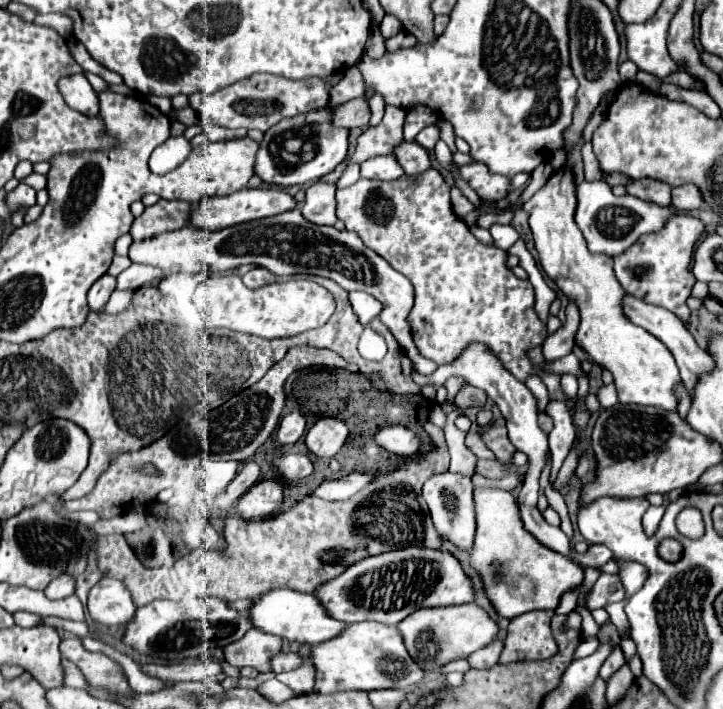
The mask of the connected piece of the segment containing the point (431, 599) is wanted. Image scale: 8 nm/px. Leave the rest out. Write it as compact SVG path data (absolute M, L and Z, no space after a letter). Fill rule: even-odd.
M406 548L356 562L354 566L350 566L350 570L346 570L346 574L334 578L334 582L320 586L316 590L316 596L338 620L376 620L396 626L420 608L474 602L474 586L470 576L464 572L464 566L454 554L446 550Z

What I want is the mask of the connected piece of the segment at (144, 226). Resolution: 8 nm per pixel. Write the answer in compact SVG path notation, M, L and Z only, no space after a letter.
M158 200L154 206L148 206L142 216L132 222L130 236L140 242L154 238L162 232L174 232L184 226L190 226L192 204L184 200Z

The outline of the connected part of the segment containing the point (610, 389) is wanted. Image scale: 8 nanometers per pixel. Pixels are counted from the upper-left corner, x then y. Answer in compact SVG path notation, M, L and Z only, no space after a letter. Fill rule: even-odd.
M614 384L602 386L602 388L600 388L600 392L598 392L596 396L598 396L598 402L600 402L600 406L602 406L602 408L610 408L612 404L616 404L616 402L618 402L618 398L616 398L616 386L614 386Z

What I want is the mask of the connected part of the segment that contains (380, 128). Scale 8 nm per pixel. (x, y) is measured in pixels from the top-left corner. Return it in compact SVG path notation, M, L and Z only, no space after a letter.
M386 106L386 114L382 118L382 122L378 126L370 126L366 128L360 138L358 138L358 146L356 152L340 162L330 174L326 174L322 178L322 182L330 182L336 184L340 180L340 176L344 174L346 166L350 164L360 164L362 160L368 160L370 156L378 156L378 154L392 154L392 148L396 144L402 142L402 124L404 124L404 116L406 112L396 108L396 106Z

